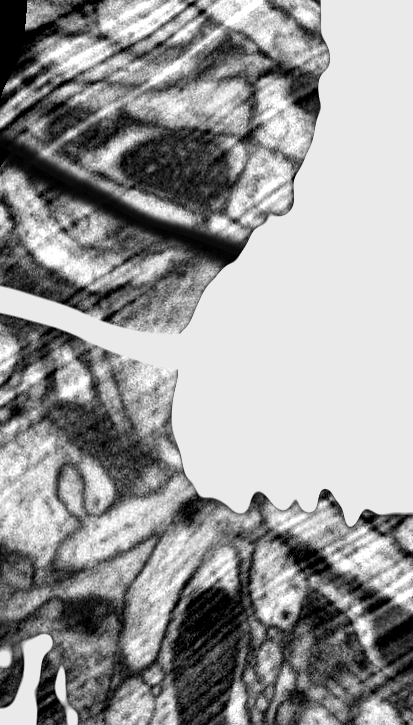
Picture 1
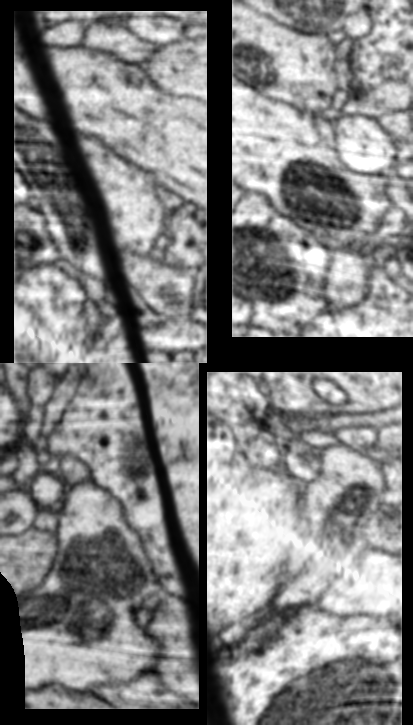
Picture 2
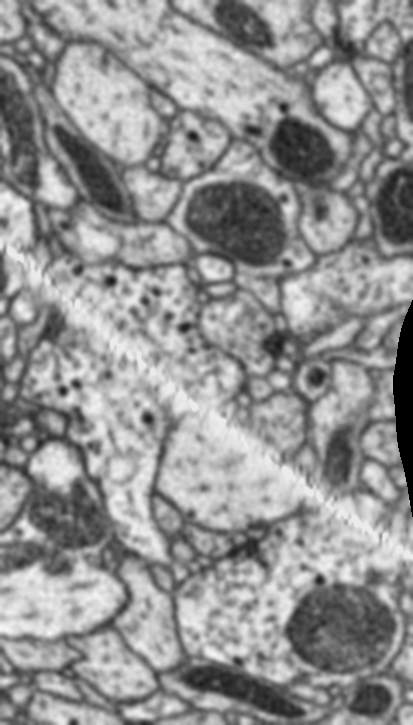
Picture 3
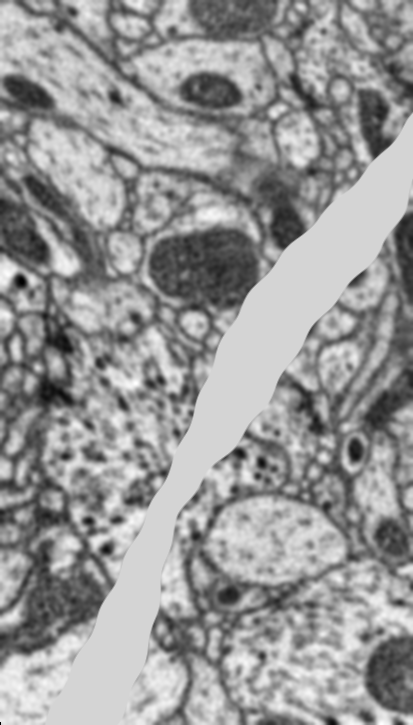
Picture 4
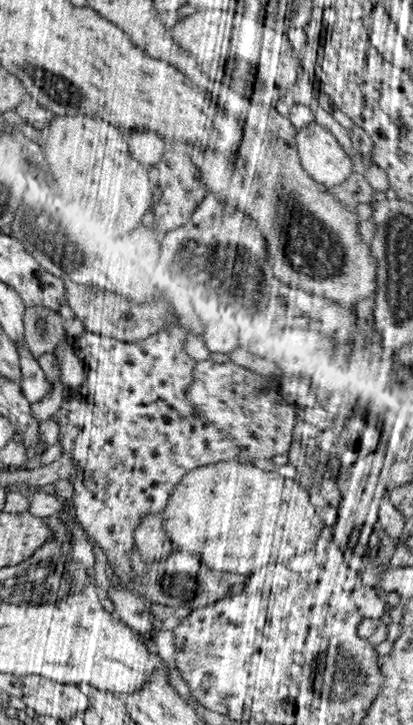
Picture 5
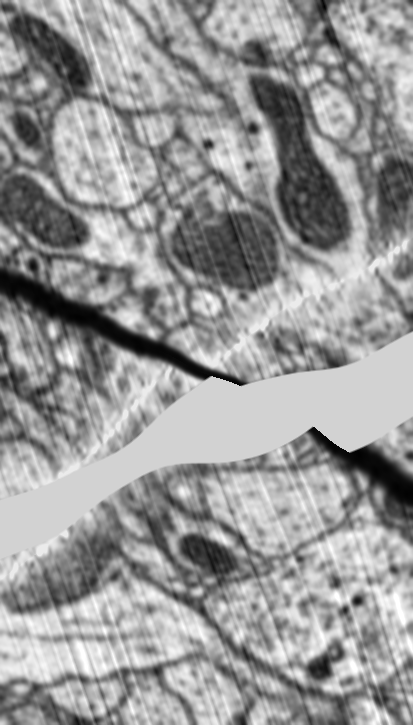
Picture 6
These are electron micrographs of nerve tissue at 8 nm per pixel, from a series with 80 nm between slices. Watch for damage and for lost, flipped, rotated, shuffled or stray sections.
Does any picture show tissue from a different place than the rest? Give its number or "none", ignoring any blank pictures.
1

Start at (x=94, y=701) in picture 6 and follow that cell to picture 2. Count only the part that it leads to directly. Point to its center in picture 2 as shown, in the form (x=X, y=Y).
(x=56, y=702)

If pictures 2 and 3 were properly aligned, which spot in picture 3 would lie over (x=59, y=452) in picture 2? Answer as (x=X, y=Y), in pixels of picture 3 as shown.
(x=27, y=395)

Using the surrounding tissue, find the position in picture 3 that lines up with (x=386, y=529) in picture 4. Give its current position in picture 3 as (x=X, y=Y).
(x=333, y=464)

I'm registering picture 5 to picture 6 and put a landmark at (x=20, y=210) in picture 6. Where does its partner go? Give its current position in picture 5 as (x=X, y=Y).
(x=42, y=240)

